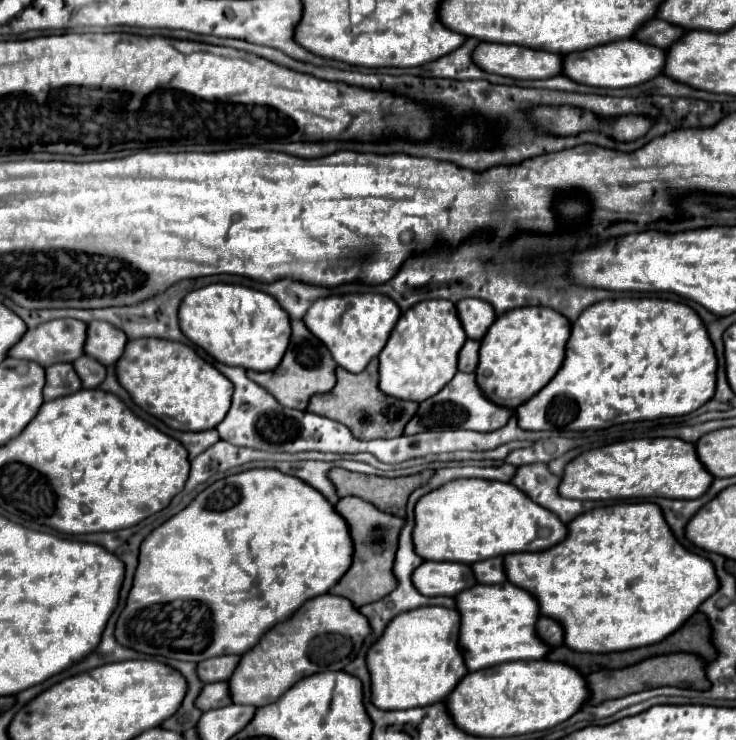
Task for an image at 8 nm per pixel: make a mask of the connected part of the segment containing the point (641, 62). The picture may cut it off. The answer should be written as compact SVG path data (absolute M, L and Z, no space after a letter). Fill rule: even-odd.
M622 39L618 43L606 43L606 47L574 51L570 55L564 55L564 59L566 71L562 71L562 75L568 75L568 79L576 83L592 87L632 87L660 75L666 63L666 53L658 47L640 43L636 39Z

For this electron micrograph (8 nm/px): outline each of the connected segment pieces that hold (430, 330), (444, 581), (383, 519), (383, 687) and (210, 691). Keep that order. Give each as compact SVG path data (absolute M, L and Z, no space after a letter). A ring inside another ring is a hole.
M422 301L398 319L386 347L380 353L380 389L386 395L410 401L434 397L454 375L458 353L466 343L466 333L450 301Z
M424 561L412 575L414 587L428 597L448 595L454 597L456 593L476 585L474 573L464 563L434 563Z
M342 497L334 505L334 509L348 523L350 537L354 543L354 553L352 553L350 569L330 589L330 593L350 599L356 607L362 607L366 603L374 603L374 601L382 599L384 595L392 593L396 587L396 577L392 573L392 565L394 565L396 549L398 549L398 533L400 533L404 521L400 517L390 515L390 513L378 511L372 503L366 503L360 497Z
M422 607L398 615L366 653L372 679L372 703L382 709L406 709L444 701L468 673L458 651L458 627L460 615L456 609Z
M210 683L204 685L200 695L196 697L196 707L200 711L208 711L208 709L218 709L224 705L230 705L230 691L228 691L228 683Z

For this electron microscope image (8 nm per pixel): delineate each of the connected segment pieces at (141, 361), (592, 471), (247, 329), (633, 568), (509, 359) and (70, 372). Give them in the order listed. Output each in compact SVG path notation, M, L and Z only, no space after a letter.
M154 337L128 341L124 355L116 361L114 369L132 401L172 429L214 429L230 409L232 383L184 343Z
M630 439L590 449L574 457L562 475L558 493L580 501L614 501L640 497L698 499L710 487L712 477L696 457L692 443L680 439Z
M214 283L188 293L180 305L180 329L216 361L252 371L274 371L290 343L290 315L280 303L246 285Z
M614 503L614 505L606 505L606 507L596 507L592 511L578 515L578 519L574 519L574 523L568 523L566 527L568 527L568 535L558 545L554 545L546 551L538 551L538 553L510 553L504 557L504 563L506 563L506 579L510 583L514 583L516 587L522 587L524 591L530 591L530 595L536 597L536 601L540 605L540 615L554 615L554 619L562 619L562 629L566 631L564 645L570 647L572 651L614 653L614 651L628 651L628 649L638 649L644 645L658 643L664 637L668 637L670 633L674 633L700 607L700 603L718 589L714 565L708 559L704 559L696 553L690 553L672 537L672 531L668 529L666 521L662 519L660 507L654 503Z
M520 307L508 311L506 315L500 315L480 341L480 363L476 367L476 379L484 395L496 405L512 409L516 409L522 401L534 397L562 367L566 341L570 337L570 327L572 327L570 321L562 313L548 307Z
M56 363L56 365L46 367L44 401L66 397L80 389L82 389L82 385L80 385L80 379L78 379L72 363Z

